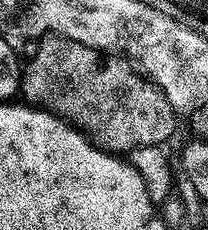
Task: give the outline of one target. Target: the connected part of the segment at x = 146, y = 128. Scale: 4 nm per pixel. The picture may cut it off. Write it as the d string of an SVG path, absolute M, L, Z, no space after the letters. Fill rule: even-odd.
M44 35L36 47L39 48L32 53L28 63L26 60L21 71L22 98L27 98L24 100L32 107L64 119L70 127L77 128L94 147L112 153L130 153L133 149L166 144L166 139L174 133L177 112L172 109L171 102L126 58L98 51L63 35Z

